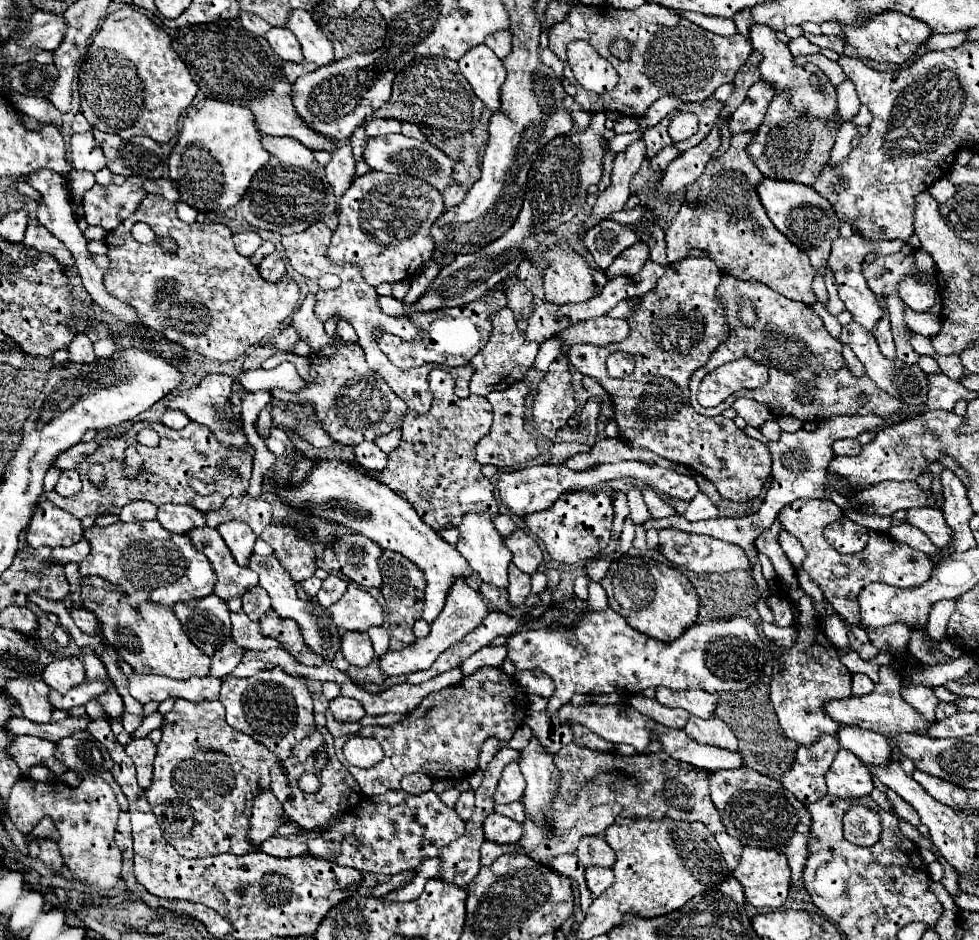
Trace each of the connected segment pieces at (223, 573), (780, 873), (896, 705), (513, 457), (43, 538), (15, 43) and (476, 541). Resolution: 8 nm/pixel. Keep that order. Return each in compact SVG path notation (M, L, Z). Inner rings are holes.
M193 528L193 532L189 532L187 536L193 540L195 548L199 548L213 564L213 570L217 574L215 594L219 598L229 600L235 596L243 596L245 590L257 584L257 574L233 560L229 548L225 546L225 540L215 528Z
M745 848L739 866L733 870L733 876L739 880L745 892L745 900L753 906L767 906L767 908L781 908L787 900L787 892L791 886L791 870L787 858L777 850L765 848Z
M881 666L881 678L875 684L873 692L867 696L849 696L849 698L841 698L841 700L829 700L825 706L825 714L831 716L835 722L841 724L855 724L867 730L875 730L875 732L925 732L929 728L929 724L925 724L925 720L921 720L921 716L909 708L909 704L905 704L905 700L901 698L901 684L899 684L899 672L895 672L889 666Z
M515 382L513 386L509 386L507 390L501 392L491 392L487 396L487 400L493 406L493 424L487 436L483 436L477 444L477 460L479 464L493 464L497 468L505 468L505 470L513 470L523 466L525 462L533 460L535 456L541 454L541 448L537 444L537 438L533 436L533 432L529 432L525 428L525 394L529 392L525 382Z
M39 504L27 530L27 542L33 548L39 546L71 546L81 538L81 520L73 514L57 508L55 504Z
M35 10L33 24L29 24L29 32L25 32L25 36L19 36L17 40L9 38L5 42L1 58L11 64L23 64L29 62L37 52L57 50L61 40L65 40L67 28L69 24L63 16Z
M467 512L461 520L461 524L457 526L459 530L459 542L457 542L457 550L461 552L461 556L465 556L465 560L469 562L469 566L481 576L483 582L489 582L493 586L507 586L507 568L511 564L511 552L505 548L501 534L497 532L493 520L489 514L481 512Z

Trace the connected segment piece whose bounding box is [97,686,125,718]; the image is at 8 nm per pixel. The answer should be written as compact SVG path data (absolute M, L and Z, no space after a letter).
M109 686L109 692L107 692L105 696L99 696L97 700L103 704L105 712L107 712L111 718L121 718L121 714L125 712L123 700L121 700L121 696L117 694L117 690L115 690L113 686Z

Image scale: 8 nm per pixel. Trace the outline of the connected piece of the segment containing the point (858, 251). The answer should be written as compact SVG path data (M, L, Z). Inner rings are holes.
M853 232L851 238L837 238L833 242L833 248L831 248L831 256L829 256L829 268L831 272L835 274L835 280L837 280L837 288L839 288L839 298L845 302L847 310L853 314L853 320L857 324L861 324L863 328L867 330L873 330L875 322L881 318L881 308L875 300L875 294L869 290L867 286L867 280L861 272L861 264L863 264L863 258L869 254L869 252L880 251L880 257L887 256L899 252L906 243L901 240L878 240L871 241L863 238L861 234Z

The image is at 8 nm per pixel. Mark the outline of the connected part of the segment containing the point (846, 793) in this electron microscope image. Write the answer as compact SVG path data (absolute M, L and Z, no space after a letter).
M839 750L829 772L827 792L837 798L863 798L873 790L873 776L867 766L849 750Z

